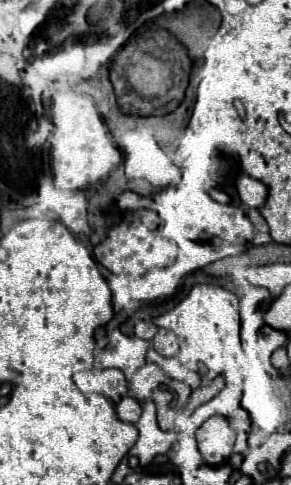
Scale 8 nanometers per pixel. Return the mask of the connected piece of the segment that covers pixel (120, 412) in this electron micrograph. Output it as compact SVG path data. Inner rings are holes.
M125 396L125 398L121 398L121 400L117 402L115 412L117 412L117 416L119 416L123 422L135 424L135 422L139 420L139 416L141 416L141 402L135 400L133 396Z

